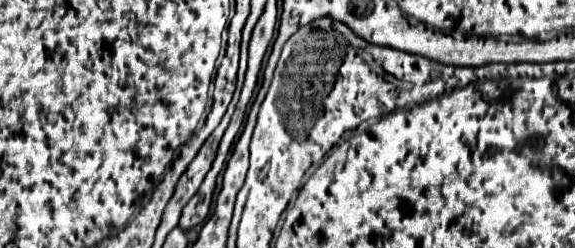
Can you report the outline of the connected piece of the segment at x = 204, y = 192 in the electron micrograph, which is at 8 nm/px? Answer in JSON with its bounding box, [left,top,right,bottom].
[179,100,247,230]

